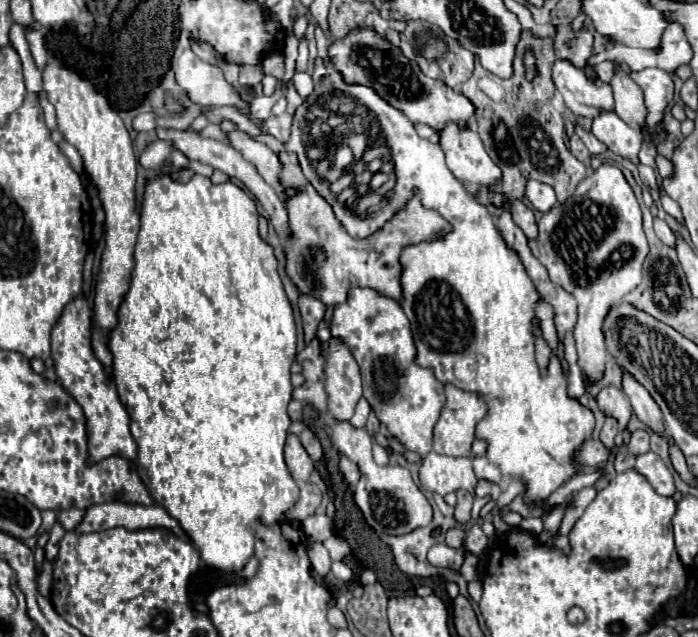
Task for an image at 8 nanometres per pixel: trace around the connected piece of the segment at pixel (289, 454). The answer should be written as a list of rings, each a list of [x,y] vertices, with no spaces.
[[[288,435],[286,447],[284,447],[284,457],[290,475],[294,477],[296,483],[306,483],[310,473],[314,471],[314,461],[304,453],[304,447],[296,435]]]

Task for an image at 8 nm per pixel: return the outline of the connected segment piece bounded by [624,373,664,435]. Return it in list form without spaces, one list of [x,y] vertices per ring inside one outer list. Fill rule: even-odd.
[[[624,373],[624,393],[628,395],[628,399],[632,403],[632,409],[638,415],[638,419],[642,423],[646,423],[650,429],[664,435],[664,421],[662,421],[660,407],[650,397],[650,393],[638,381],[634,381],[628,373]]]

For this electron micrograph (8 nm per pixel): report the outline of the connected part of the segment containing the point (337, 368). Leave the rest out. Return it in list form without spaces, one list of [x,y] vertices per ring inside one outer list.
[[[332,337],[326,345],[326,393],[328,411],[334,419],[344,421],[354,415],[354,407],[362,397],[362,381],[356,359],[344,341]]]

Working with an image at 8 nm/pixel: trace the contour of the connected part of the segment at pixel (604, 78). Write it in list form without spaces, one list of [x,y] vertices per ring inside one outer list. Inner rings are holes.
[[[602,61],[602,63],[594,65],[594,71],[598,75],[598,81],[610,83],[610,79],[614,77],[614,63],[612,61]]]

